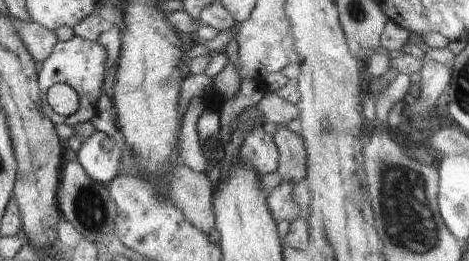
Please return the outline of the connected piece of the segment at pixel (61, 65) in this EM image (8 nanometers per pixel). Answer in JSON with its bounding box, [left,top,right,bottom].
[38,36,107,126]

